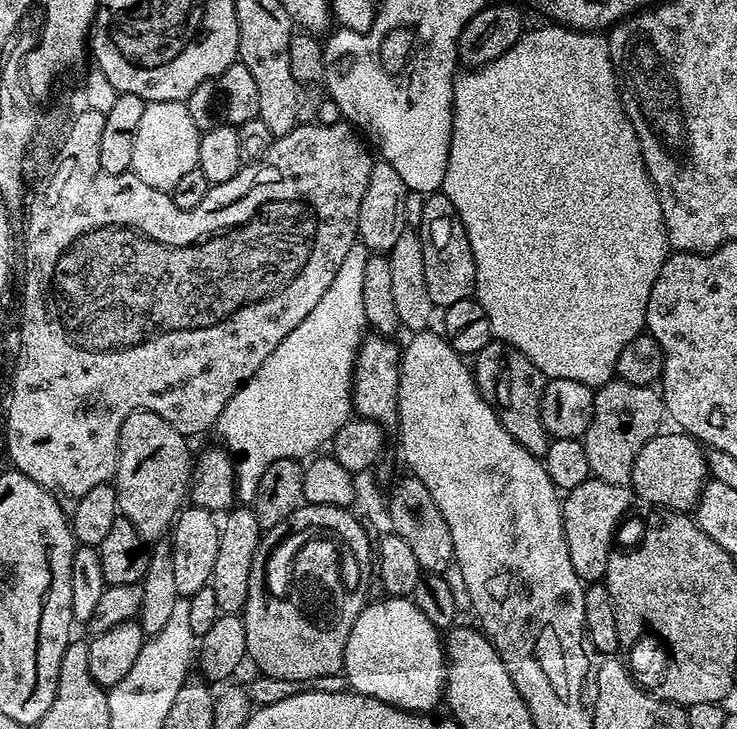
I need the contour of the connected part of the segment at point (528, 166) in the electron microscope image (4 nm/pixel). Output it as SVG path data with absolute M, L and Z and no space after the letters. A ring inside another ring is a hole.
M555 22L545 25L533 32L525 31L519 42L494 62L457 75L452 85L452 141L442 195L454 202L454 210L458 210L462 226L466 226L476 267L474 298L486 310L486 318L490 318L493 337L526 354L548 380L570 378L570 382L599 386L614 379L618 354L645 331L646 302L650 302L650 290L654 290L654 282L670 255L668 231L656 187L644 168L638 134L620 101L620 85L612 68L607 39Z

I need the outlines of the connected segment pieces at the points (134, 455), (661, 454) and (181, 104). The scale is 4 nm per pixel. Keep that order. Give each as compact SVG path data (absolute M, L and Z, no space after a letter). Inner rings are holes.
M145 408L130 413L126 422L122 422L120 453L114 477L119 515L136 527L145 542L165 539L189 499L194 452L192 456L188 444L189 437L174 430L166 418Z
M679 430L661 431L634 458L630 487L637 497L660 510L691 513L710 479L708 457L699 440Z
M154 100L145 103L138 134L134 138L134 158L130 171L146 186L168 192L186 174L197 171L198 142L201 132L190 119L190 110L183 100Z

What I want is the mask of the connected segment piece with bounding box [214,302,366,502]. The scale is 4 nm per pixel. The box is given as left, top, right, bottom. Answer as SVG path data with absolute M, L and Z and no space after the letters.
M325 302L314 306L314 310L310 310L310 314L306 314L306 318L302 318L302 322L298 322L298 326L294 326L294 330L290 330L290 334L286 334L286 338L282 338L282 342L278 342L278 346L274 346L274 354L270 354L270 358L266 358L266 362L262 362L262 366L258 366L256 373L236 391L234 398L230 398L230 402L226 402L226 410L222 410L222 414L216 419L214 432L215 435L220 435L221 441L219 440L219 443L227 449L236 465L236 495L241 501L252 502L254 500L258 494L258 486L262 476L272 462L277 462L278 459L299 461L301 458L311 457L313 453L320 450L315 450L315 448L320 448L323 444L325 447L331 441L335 432L353 415L352 370L356 366L356 351L359 350L360 342L365 335L364 311L359 302L352 302L352 304Z

